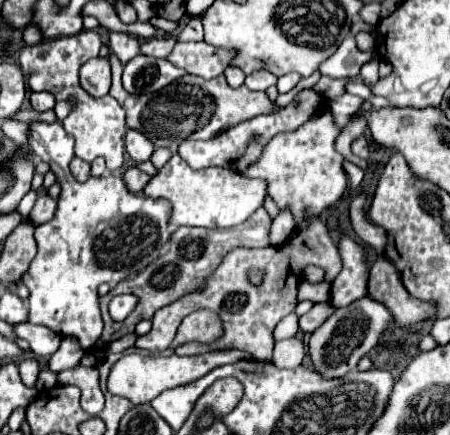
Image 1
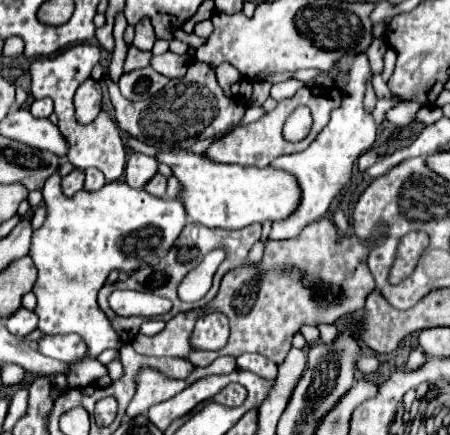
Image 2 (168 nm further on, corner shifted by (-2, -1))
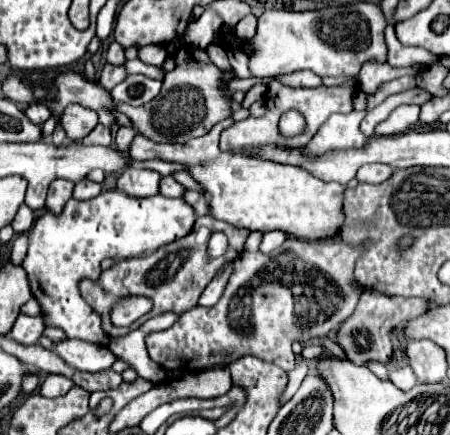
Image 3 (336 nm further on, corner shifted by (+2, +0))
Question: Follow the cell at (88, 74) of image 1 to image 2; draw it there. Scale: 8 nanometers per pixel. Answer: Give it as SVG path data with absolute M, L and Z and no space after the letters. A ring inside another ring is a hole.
M93 78L85 80L75 92L75 120L81 124L91 124L103 108L101 84Z

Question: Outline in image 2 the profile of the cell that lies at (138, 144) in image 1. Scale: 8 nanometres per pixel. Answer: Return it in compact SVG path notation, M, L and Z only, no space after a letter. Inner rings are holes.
M133 152L125 164L125 182L131 188L143 188L157 174L157 160L153 156Z

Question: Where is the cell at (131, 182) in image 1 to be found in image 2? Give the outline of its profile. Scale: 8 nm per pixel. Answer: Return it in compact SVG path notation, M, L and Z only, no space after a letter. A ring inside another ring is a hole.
M155 174L149 184L145 186L147 192L151 192L153 196L165 196L165 190L167 190L167 178L163 174Z

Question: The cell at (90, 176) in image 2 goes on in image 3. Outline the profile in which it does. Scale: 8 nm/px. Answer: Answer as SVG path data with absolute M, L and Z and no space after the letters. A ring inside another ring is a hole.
M83 179L83 181L79 181L79 183L75 185L73 197L85 201L85 199L93 199L93 197L97 197L99 193L101 193L101 185L99 185L99 183L89 181L89 179Z

